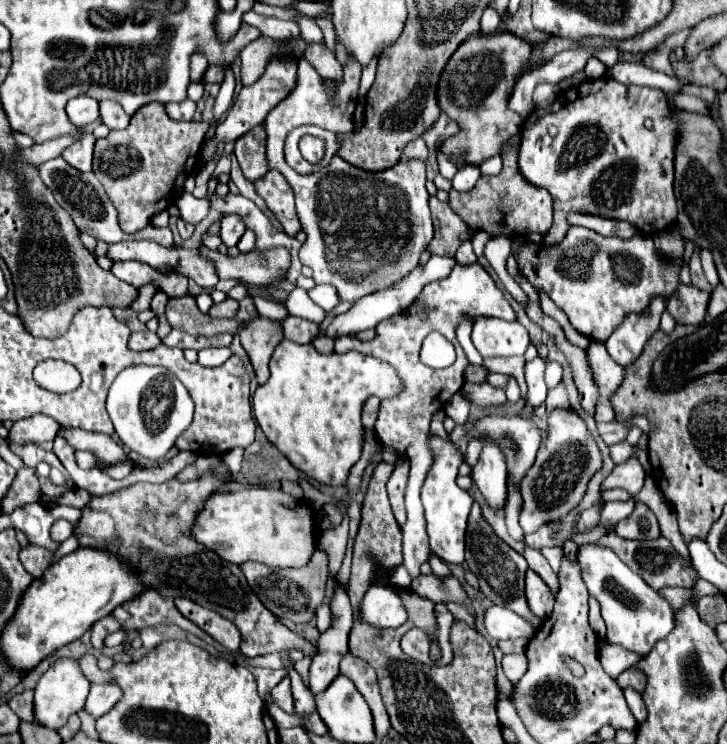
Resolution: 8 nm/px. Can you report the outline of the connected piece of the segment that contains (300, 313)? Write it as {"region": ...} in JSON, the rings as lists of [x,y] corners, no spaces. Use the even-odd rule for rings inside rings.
{"region":[[[294,288],[290,292],[286,308],[290,310],[292,316],[298,316],[298,318],[304,318],[310,322],[322,322],[326,318],[326,312],[302,288]]]}

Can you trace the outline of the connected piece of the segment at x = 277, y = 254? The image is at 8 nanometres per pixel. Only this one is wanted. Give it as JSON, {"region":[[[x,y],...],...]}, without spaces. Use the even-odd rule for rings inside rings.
{"region":[[[200,246],[200,252],[216,264],[220,278],[224,278],[224,280],[234,278],[234,280],[244,282],[244,284],[278,284],[278,282],[284,282],[288,278],[288,270],[290,270],[290,252],[286,248],[274,248],[274,250],[264,250],[264,252],[252,250],[248,254],[238,254],[236,258],[222,256],[214,250],[208,250],[206,246]]]}

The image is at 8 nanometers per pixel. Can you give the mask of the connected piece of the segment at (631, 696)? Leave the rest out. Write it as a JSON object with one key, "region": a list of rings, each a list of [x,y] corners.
{"region":[[[628,688],[628,692],[624,692],[624,696],[626,696],[628,708],[630,708],[630,712],[634,714],[636,722],[642,724],[642,722],[646,720],[646,706],[644,706],[644,702],[642,702],[642,696],[636,694],[636,690],[630,690],[630,688]]]}

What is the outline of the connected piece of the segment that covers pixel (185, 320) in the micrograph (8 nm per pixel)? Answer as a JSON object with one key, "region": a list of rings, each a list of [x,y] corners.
{"region":[[[182,296],[182,298],[170,298],[166,304],[166,318],[172,328],[184,330],[192,336],[216,336],[216,334],[236,334],[242,326],[242,322],[236,322],[232,318],[228,320],[214,320],[208,318],[208,314],[200,314],[196,310],[194,296]]]}

